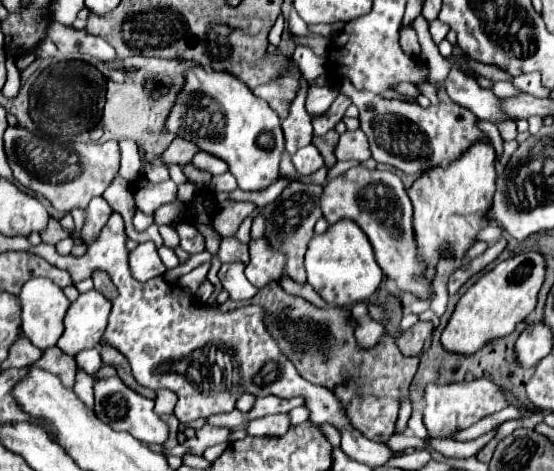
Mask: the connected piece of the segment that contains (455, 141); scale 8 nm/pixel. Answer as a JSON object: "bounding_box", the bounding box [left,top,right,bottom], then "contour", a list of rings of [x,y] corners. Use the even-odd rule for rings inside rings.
{"bounding_box":[335,16,489,174],"contour":[[[417,16],[417,20],[413,20],[411,26],[417,30],[419,44],[421,44],[421,60],[429,69],[429,79],[437,85],[437,96],[439,96],[437,106],[431,104],[429,108],[423,108],[417,102],[387,100],[373,92],[357,90],[347,78],[339,78],[335,86],[339,88],[341,94],[349,96],[351,102],[359,108],[361,130],[365,132],[369,140],[373,158],[381,164],[395,166],[397,170],[403,170],[405,174],[417,174],[417,172],[423,174],[433,166],[449,166],[451,162],[459,160],[459,156],[463,156],[475,142],[489,140],[489,136],[477,126],[479,118],[469,108],[455,104],[447,96],[443,82],[447,80],[453,64],[439,54],[437,46],[431,40],[429,24],[425,22],[425,18]]]}

